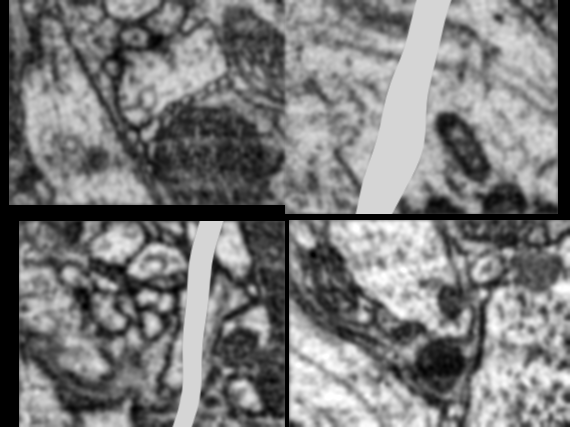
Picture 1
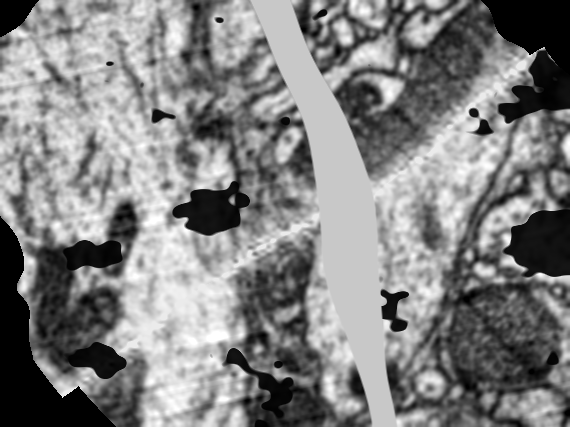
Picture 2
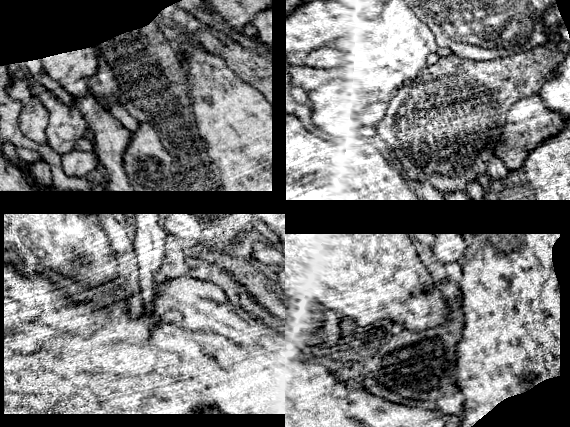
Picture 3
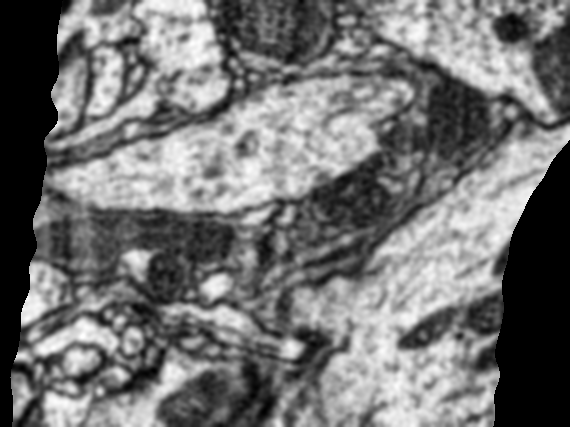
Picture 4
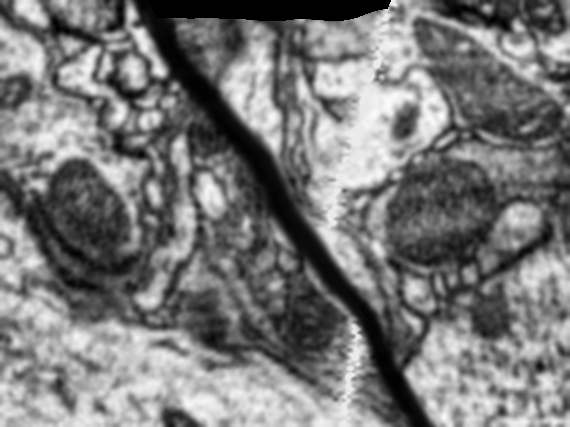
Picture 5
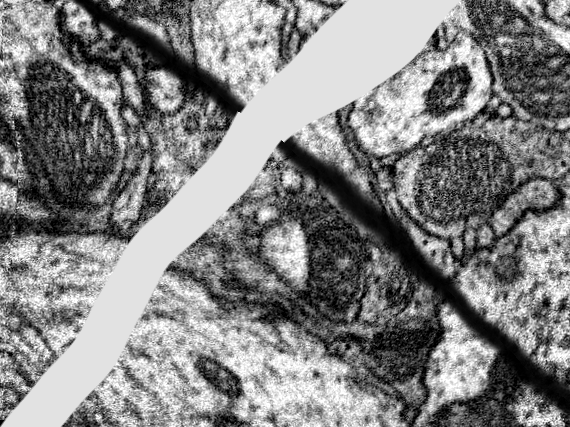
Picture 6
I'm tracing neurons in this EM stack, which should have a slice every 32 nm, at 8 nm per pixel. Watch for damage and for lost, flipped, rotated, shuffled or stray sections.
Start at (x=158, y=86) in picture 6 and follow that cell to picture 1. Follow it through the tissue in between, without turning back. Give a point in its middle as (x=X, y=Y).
(x=245, y=393)

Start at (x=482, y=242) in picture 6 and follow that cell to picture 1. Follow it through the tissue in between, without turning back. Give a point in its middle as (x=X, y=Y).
(x=538, y=237)

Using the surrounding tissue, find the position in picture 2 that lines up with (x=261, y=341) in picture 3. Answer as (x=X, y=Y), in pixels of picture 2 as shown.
(x=209, y=260)

